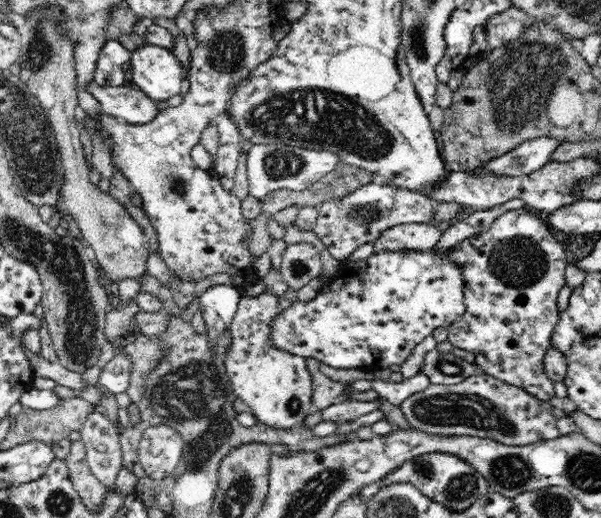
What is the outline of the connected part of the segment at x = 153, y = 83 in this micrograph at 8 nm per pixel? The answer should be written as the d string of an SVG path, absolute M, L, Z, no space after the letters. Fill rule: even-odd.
M148 42L131 51L129 79L152 101L166 102L185 90L182 64L168 48Z

